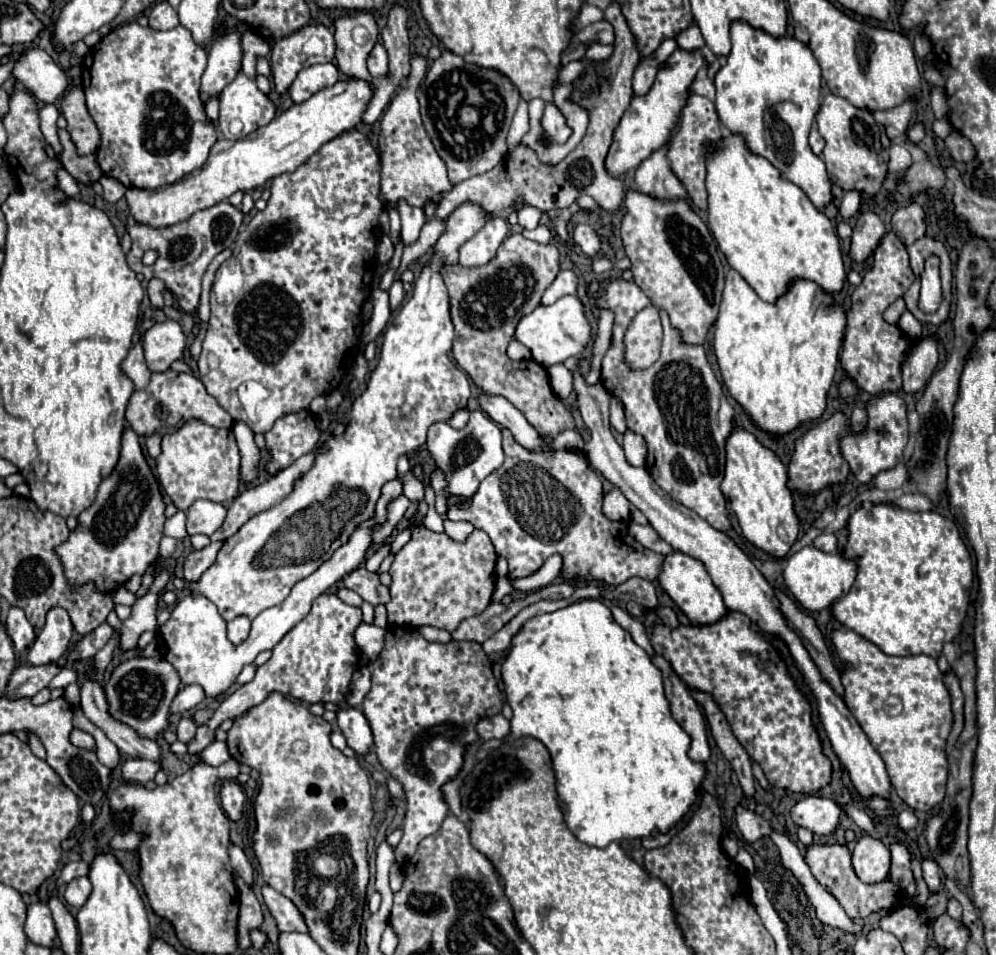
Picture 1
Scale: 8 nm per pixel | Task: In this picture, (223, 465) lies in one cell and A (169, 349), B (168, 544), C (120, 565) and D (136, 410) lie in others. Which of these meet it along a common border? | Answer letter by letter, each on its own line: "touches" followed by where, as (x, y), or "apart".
A: apart
B: apart
C: touches (159, 484)
D: touches (202, 422)

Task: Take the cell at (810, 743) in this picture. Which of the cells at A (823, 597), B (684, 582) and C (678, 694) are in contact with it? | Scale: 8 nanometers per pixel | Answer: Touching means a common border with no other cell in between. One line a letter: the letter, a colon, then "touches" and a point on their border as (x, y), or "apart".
A: apart
B: touches (711, 622)
C: touches (673, 670)

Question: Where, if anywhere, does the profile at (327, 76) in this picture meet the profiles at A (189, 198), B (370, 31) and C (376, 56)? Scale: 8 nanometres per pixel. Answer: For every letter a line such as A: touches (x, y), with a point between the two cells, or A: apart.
A: touches (317, 92)
B: touches (337, 67)
C: apart

